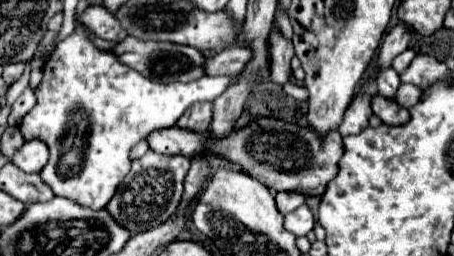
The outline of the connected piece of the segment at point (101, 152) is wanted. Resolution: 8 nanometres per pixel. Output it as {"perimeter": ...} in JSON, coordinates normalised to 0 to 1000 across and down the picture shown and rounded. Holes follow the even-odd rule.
{"perimeter":[[[172,102],[163,133],[128,164],[123,195],[97,258],[97,305],[75,352],[79,414],[48,461],[40,508],[48,516],[53,547],[79,539],[106,563],[110,617],[106,641],[93,656],[88,688],[101,703],[101,719],[123,766],[141,766],[176,805],[220,820],[251,766],[256,727],[269,711],[269,695],[286,672],[286,586],[300,555],[322,547],[322,531],[330,531],[339,508],[383,492],[405,445],[405,430],[427,398],[476,391],[502,328],[520,320],[520,305],[445,297],[445,313],[427,313],[423,328],[344,328],[322,297],[308,297],[308,281],[264,250],[242,203],[216,195],[189,133],[194,117],[185,102]],[[145,531],[159,531],[150,578],[141,578]]]}

